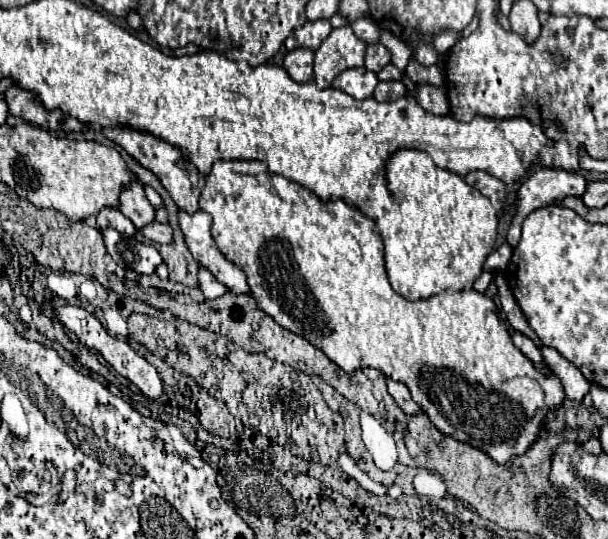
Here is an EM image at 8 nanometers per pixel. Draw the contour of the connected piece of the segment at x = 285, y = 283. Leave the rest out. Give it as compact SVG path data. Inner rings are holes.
M218 161L218 163L214 163L210 175L206 177L206 187L202 189L202 195L200 195L200 209L212 215L212 219L214 219L212 237L214 237L218 249L222 251L222 255L244 271L248 287L250 287L250 295L254 297L258 309L268 313L280 327L308 339L330 361L334 361L342 371L352 373L352 371L358 371L358 369L364 369L364 367L374 367L374 369L382 371L386 377L406 383L410 393L412 393L412 399L424 409L424 413L430 417L432 425L438 431L442 431L448 437L454 437L456 441L468 443L468 445L484 451L498 465L504 465L506 461L510 461L516 455L524 455L528 451L528 447L538 439L540 431L544 429L546 413L562 407L566 395L564 395L564 387L562 387L560 379L550 373L548 365L544 365L546 373L542 373L512 343L508 327L506 327L502 315L498 317L498 307L490 297L486 297L482 293L476 293L474 289L458 291L458 293L456 291L442 291L442 293L438 293L430 299L424 299L424 301L408 301L408 299L400 297L390 287L390 281L388 281L388 275L386 275L386 269L384 269L384 245L382 245L382 237L380 237L374 221L364 217L358 209L346 205L344 201L336 199L336 201L326 201L324 203L312 191L308 191L306 187L302 187L302 185L289 181L280 175L269 173L262 161Z

